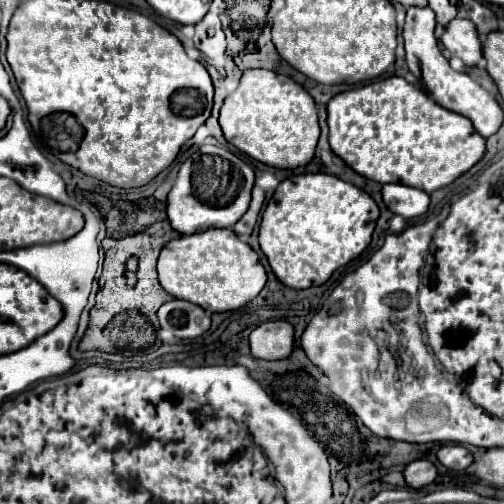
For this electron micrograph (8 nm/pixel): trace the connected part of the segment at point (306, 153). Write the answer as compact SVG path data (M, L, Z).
M247 70L241 76L239 88L221 106L219 124L229 144L233 142L243 154L273 168L305 166L313 158L319 138L313 98L291 78L271 70Z

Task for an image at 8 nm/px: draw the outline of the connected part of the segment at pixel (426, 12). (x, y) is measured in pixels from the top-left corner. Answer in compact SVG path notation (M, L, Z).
M409 8L407 10L407 18L405 18L405 26L403 26L403 40L405 40L405 52L407 52L405 60L407 60L411 74L417 78L417 84L427 88L429 96L435 102L439 102L439 106L467 116L473 122L475 130L483 138L489 138L491 134L495 134L499 130L499 126L503 122L501 106L469 74L457 72L449 66L449 60L441 54L441 50L437 46L437 38L435 38L433 30L435 30L435 14L431 8Z

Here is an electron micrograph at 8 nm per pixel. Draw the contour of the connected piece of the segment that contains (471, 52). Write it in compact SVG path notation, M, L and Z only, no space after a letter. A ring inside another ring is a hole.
M453 20L451 24L447 24L441 42L453 56L459 56L465 66L475 66L483 56L475 24L467 20Z

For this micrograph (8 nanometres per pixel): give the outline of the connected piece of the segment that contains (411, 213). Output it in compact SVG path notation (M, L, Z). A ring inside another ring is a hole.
M385 184L381 194L387 208L405 220L423 216L429 208L429 194L405 184Z

